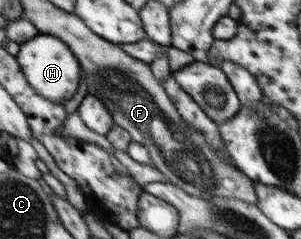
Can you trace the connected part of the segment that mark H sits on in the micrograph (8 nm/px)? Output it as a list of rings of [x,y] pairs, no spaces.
[[[39,33],[20,45],[16,58],[21,64],[26,81],[42,97],[60,104],[70,101],[78,92],[81,84],[81,64],[74,57],[70,46],[60,37]]]

